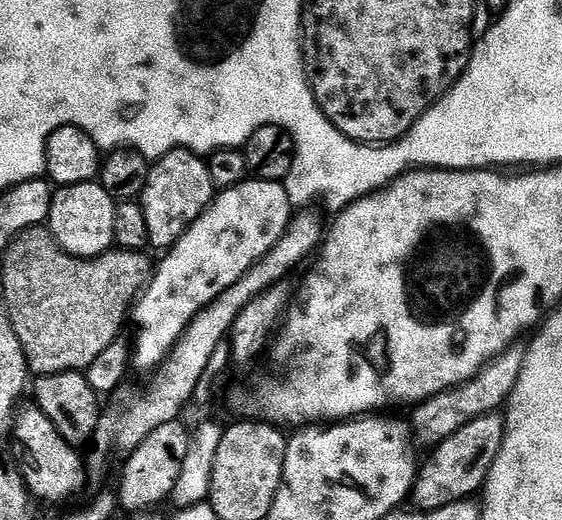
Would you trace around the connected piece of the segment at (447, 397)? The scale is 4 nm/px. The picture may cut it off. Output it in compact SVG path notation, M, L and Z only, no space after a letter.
M504 352L495 359L494 362L483 367L475 377L470 378L468 382L463 382L459 386L454 386L452 390L441 392L432 398L426 398L424 402L418 403L410 411L411 422L409 421L409 430L421 445L426 448L440 446L453 432L458 432L460 428L465 427L470 421L477 420L479 417L485 417L487 414L493 414L502 411L507 405L513 388L517 388L517 380L521 376L523 367L523 354L511 354L515 352Z

